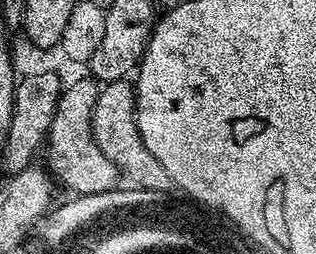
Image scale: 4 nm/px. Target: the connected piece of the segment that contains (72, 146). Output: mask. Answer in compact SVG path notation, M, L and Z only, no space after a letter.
M84 79L75 81L70 88L68 85L62 91L47 137L50 156L48 171L54 177L61 176L62 182L73 191L71 193L82 196L110 192L119 184L116 166L103 154L103 150L99 150L93 137L93 107L97 101L99 84L96 79Z

